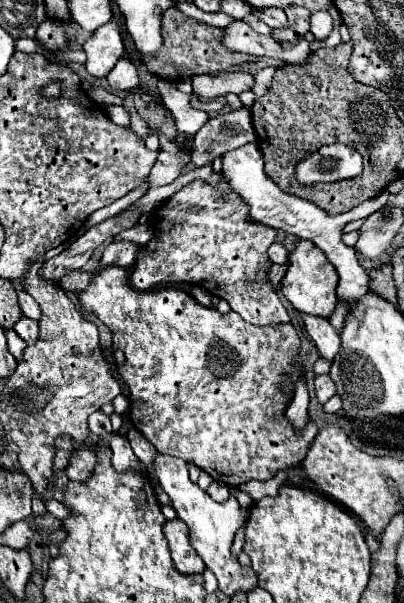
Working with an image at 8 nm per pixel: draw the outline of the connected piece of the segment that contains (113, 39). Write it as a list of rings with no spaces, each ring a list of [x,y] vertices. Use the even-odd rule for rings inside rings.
[[[103,24],[97,32],[87,38],[83,50],[87,54],[87,72],[95,78],[105,78],[125,52],[117,24]]]

